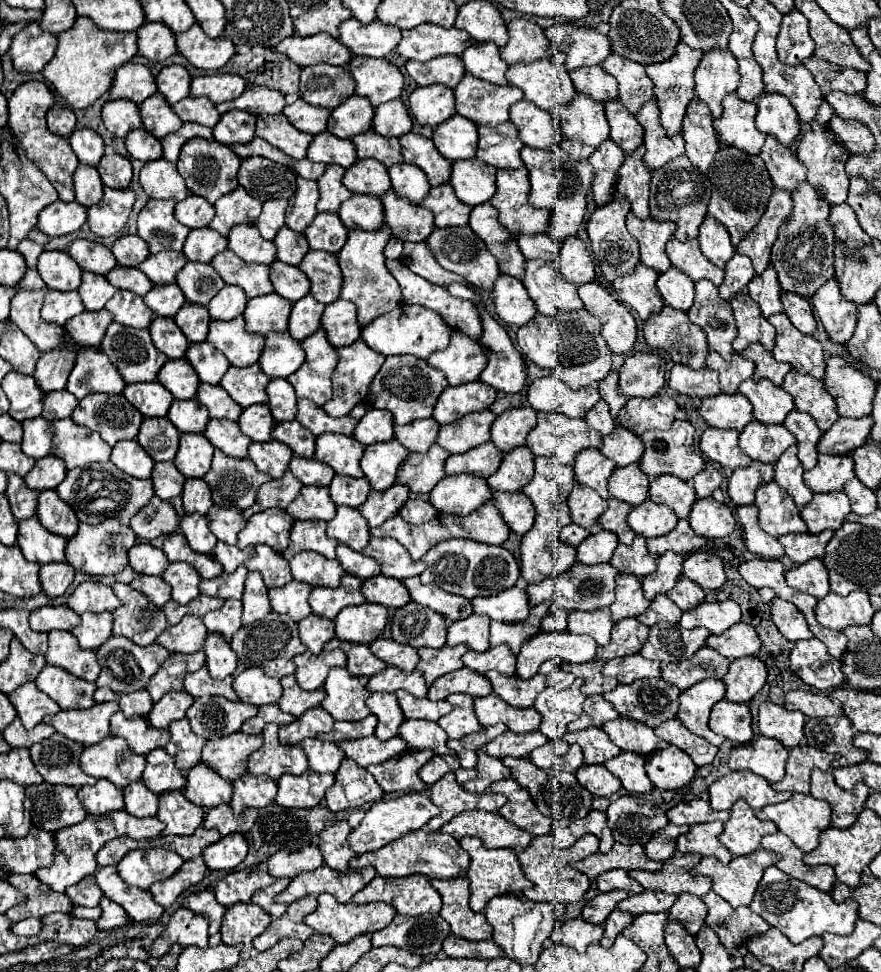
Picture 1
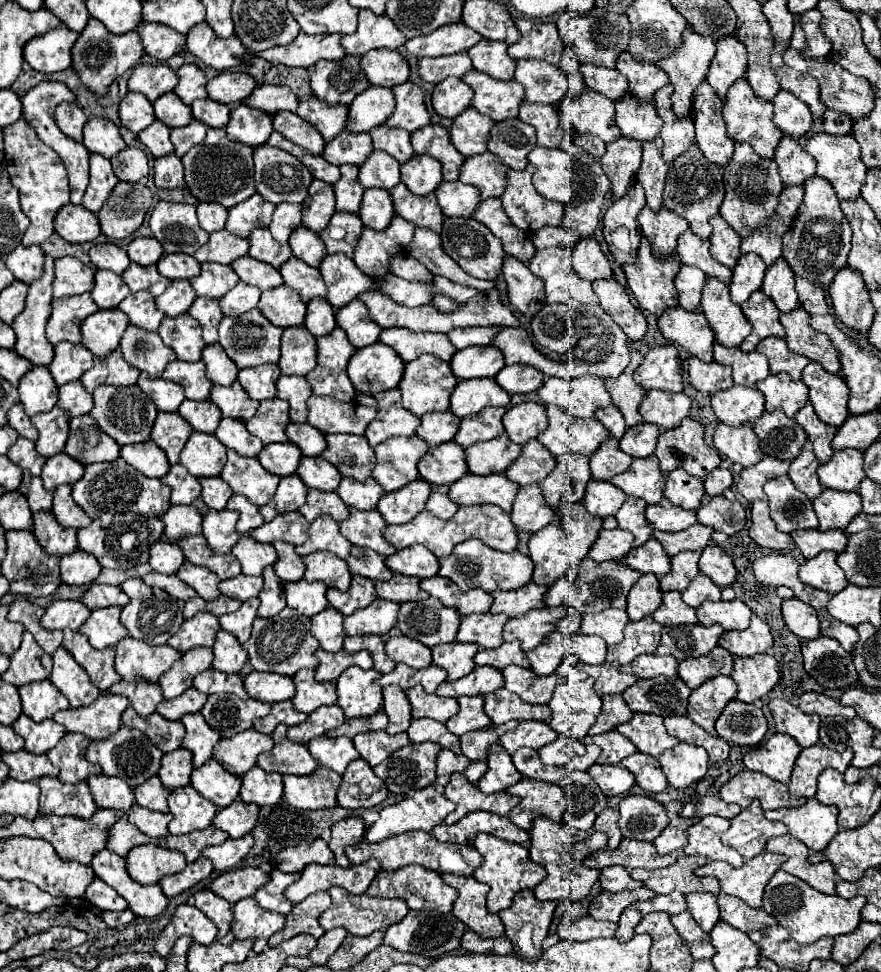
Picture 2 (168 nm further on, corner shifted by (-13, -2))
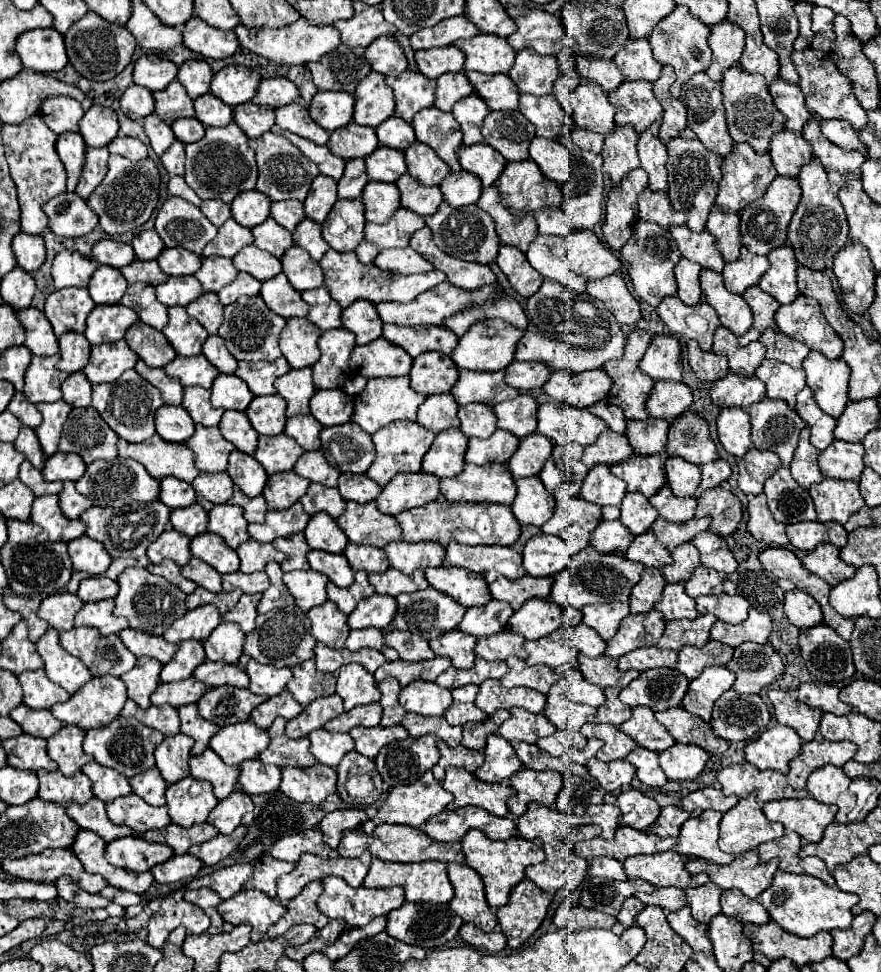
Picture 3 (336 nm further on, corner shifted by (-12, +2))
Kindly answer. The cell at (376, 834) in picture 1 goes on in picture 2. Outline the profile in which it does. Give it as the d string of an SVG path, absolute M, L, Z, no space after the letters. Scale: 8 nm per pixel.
M434 785L430 787L424 787L424 789L418 789L412 797L406 797L402 799L400 803L394 803L394 805L388 805L380 811L380 819L368 827L368 833L366 833L366 839L368 843L380 843L384 839L390 839L394 835L400 835L400 833L406 833L406 831L414 831L414 829L420 829L420 831L432 831L436 825L440 825L448 813L454 811L454 805L452 801L448 801Z

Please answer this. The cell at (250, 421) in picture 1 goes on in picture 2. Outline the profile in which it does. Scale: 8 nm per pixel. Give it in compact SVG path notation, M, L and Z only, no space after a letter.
M268 399L260 403L256 415L246 421L246 427L252 435L256 435L264 445L266 443L284 443L288 437L284 435L286 425L290 423L288 417L288 403L282 399Z

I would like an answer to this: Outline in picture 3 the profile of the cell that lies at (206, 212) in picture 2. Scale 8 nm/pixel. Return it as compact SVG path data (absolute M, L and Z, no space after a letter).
M219 199L203 201L203 203L201 203L201 211L207 215L207 219L209 219L215 227L221 227L221 225L231 217L229 205L223 203L223 201L219 201Z

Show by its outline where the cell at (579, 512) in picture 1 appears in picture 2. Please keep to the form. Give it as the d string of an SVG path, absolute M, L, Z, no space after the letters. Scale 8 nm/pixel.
M588 481L586 495L584 495L584 507L588 513L594 513L596 517L610 517L616 515L616 511L626 501L626 495L614 487L608 481Z

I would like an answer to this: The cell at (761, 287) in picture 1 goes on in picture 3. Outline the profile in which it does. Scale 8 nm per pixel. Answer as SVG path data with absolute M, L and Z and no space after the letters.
M781 245L779 249L773 249L767 257L771 267L761 277L759 287L771 297L775 297L779 303L791 303L799 295L795 277L797 261L791 245Z

